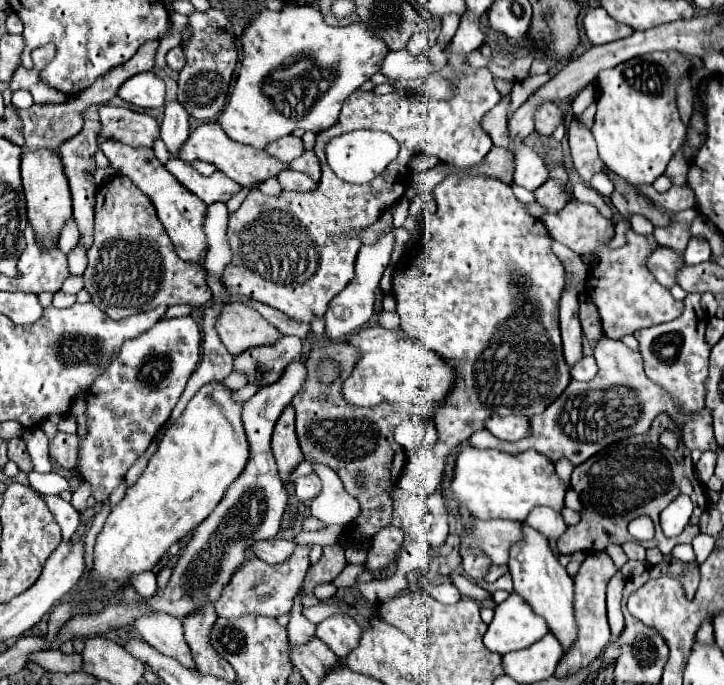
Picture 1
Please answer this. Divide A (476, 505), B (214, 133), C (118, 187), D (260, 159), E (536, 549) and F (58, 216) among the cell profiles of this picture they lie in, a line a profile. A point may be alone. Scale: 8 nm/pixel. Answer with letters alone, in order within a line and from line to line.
A
B D
C
E
F

